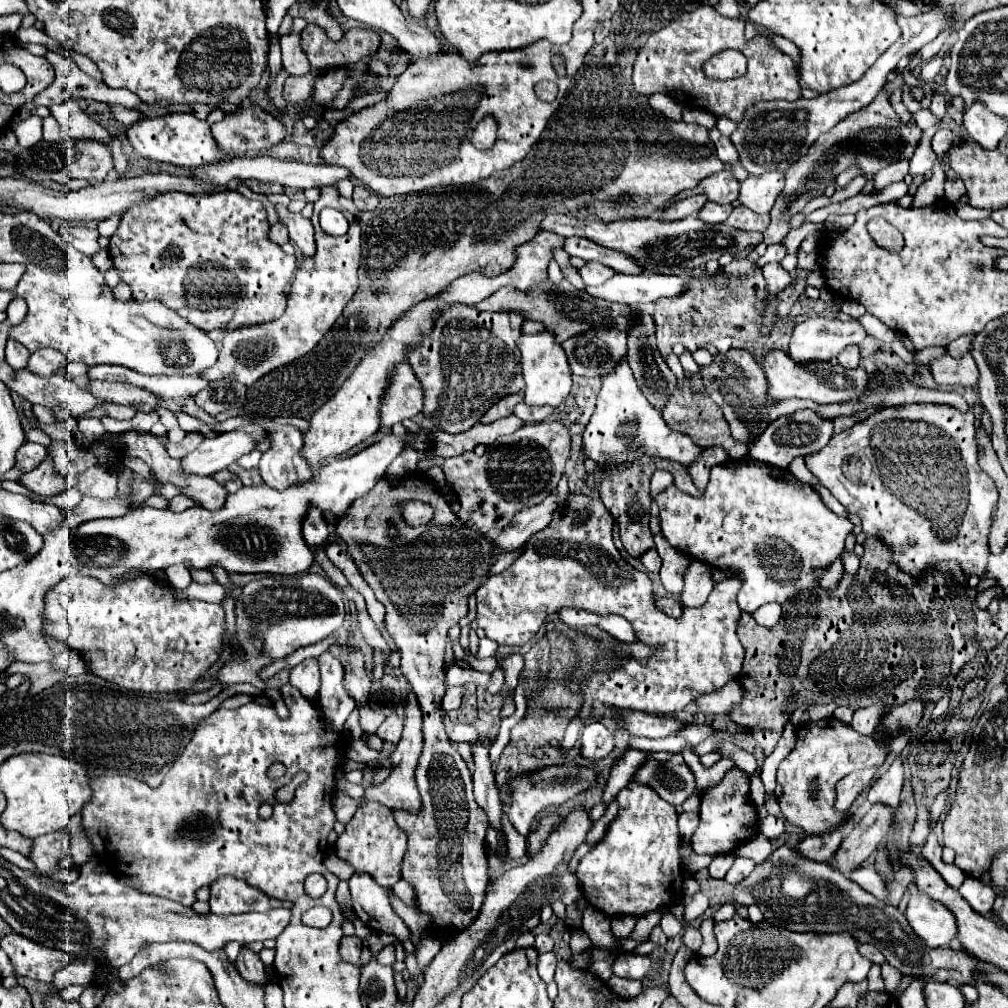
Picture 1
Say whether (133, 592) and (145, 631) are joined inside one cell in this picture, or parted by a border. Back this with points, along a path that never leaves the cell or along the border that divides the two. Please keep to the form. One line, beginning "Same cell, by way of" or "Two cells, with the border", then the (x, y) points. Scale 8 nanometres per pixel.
Same cell, by way of (134, 621), (144, 623)

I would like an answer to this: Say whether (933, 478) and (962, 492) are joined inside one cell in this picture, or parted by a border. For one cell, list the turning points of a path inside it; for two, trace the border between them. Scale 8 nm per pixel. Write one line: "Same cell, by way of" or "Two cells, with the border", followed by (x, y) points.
Same cell, by way of (960, 488)

